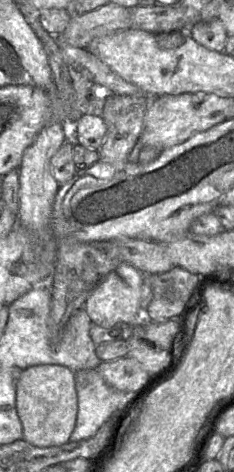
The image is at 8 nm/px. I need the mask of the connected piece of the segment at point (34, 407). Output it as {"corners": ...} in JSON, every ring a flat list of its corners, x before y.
{"corners":[[53,364,23,369,16,380,16,410,25,441,41,448,67,443,75,428,78,411,75,372]]}

